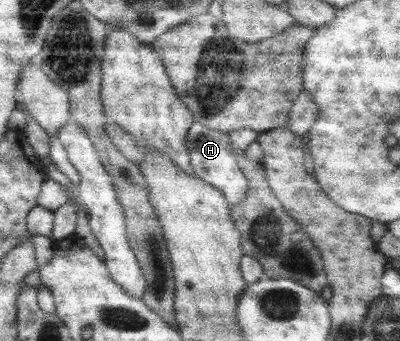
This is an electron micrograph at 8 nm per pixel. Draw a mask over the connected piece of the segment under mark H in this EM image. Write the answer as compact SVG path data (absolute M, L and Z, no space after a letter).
M194 121L188 131L186 148L195 174L217 188L225 196L229 205L238 204L243 198L246 198L248 179L239 168L237 158L234 156L235 147L228 133L211 129Z

